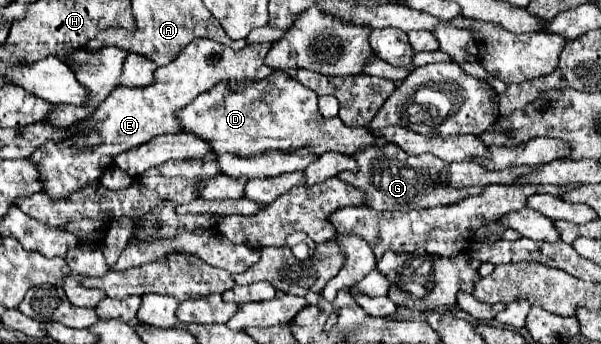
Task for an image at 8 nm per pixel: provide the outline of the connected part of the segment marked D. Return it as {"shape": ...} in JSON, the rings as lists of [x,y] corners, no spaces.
{"shape":[[[276,70],[270,78],[244,86],[236,92],[226,90],[226,86],[216,86],[214,90],[200,94],[190,106],[182,108],[178,116],[184,132],[192,132],[210,142],[218,156],[254,156],[264,152],[296,152],[304,148],[314,154],[352,154],[362,146],[386,144],[384,138],[374,138],[368,128],[346,126],[338,116],[324,118],[316,100],[318,96],[310,88],[302,86],[294,78],[288,78],[282,70]]]}

